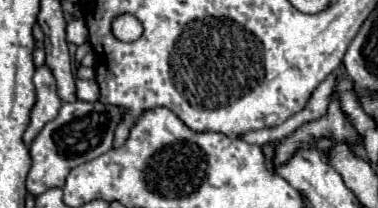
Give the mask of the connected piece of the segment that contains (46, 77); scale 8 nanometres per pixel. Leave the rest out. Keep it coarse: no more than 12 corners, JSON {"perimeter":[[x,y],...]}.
{"perimeter":[[48,66],[34,72],[36,104],[22,140],[30,144],[62,106]]}

